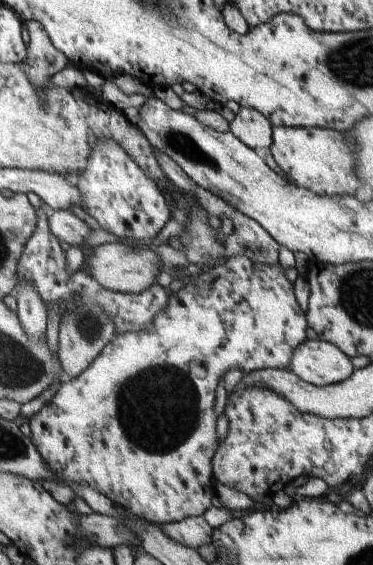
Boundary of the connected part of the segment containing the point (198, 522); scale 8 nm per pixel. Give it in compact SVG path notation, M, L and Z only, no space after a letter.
M190 516L182 521L157 525L167 537L181 546L194 548L207 546L213 540L214 530L204 516Z

